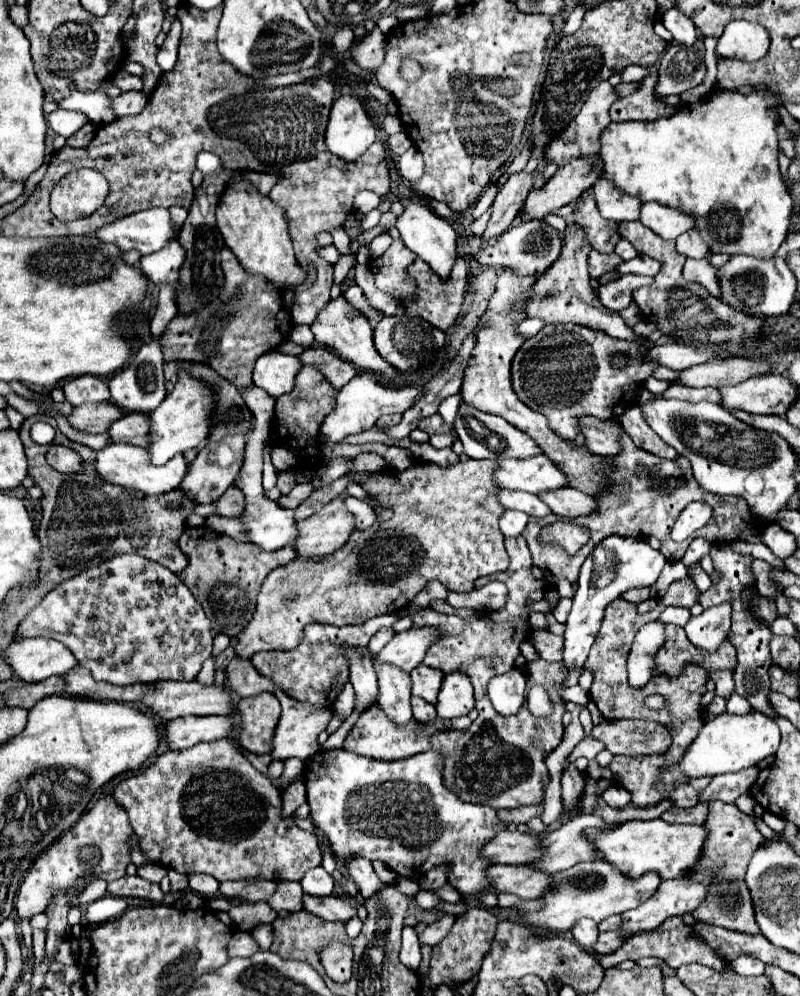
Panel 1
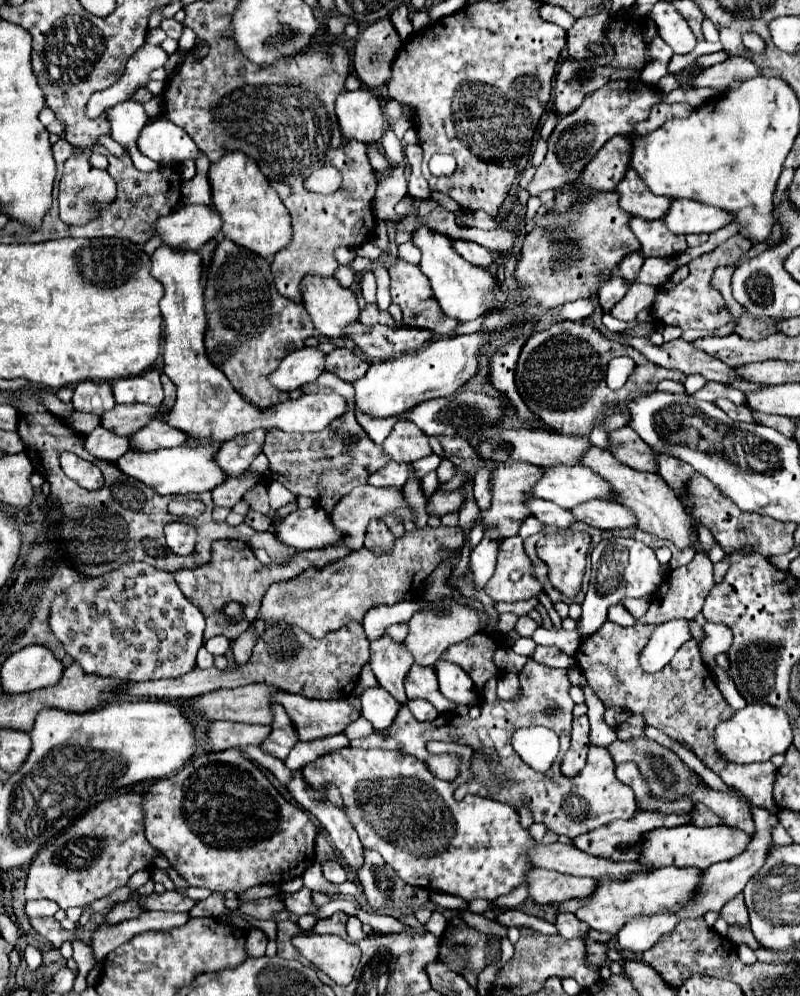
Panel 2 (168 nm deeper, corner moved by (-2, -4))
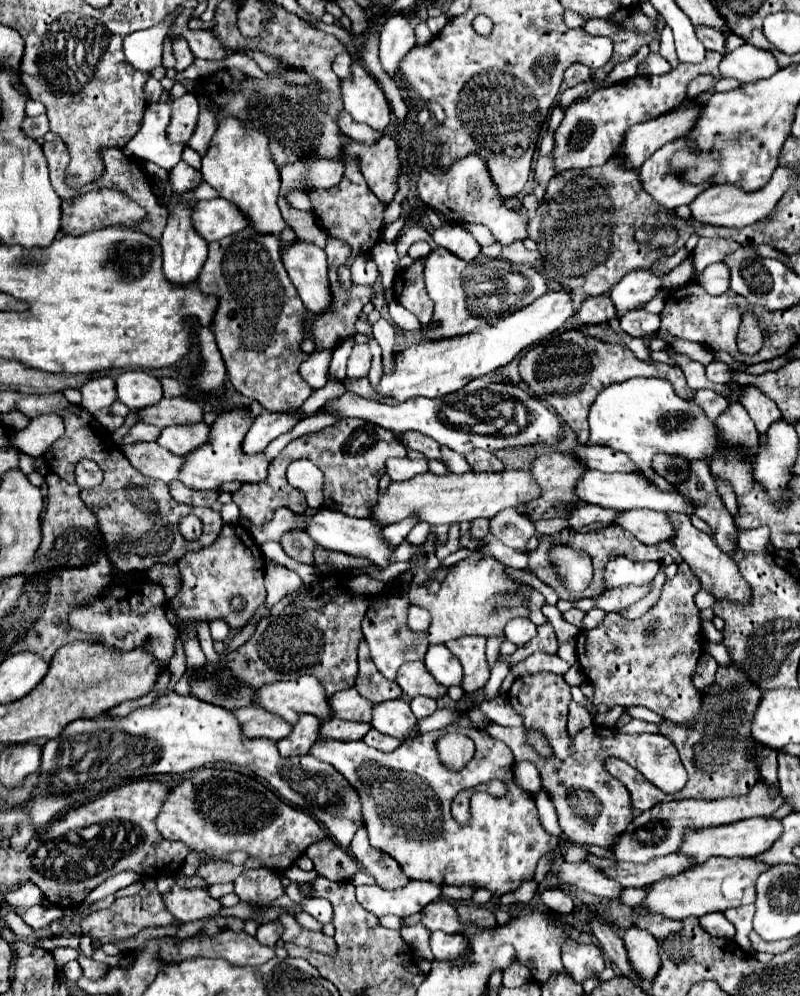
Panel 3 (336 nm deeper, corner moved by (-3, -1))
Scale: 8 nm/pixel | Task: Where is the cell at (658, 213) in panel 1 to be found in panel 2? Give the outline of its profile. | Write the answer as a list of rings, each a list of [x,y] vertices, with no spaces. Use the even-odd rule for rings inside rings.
[[[675,199],[663,217],[673,233],[713,233],[733,221],[733,213],[691,199]]]

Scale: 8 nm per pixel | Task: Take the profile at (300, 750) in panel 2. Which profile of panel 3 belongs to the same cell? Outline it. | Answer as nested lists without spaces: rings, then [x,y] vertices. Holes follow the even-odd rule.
[[[326,720],[320,724],[318,738],[338,738],[338,740],[362,740],[370,730],[370,724],[348,722],[348,720]]]

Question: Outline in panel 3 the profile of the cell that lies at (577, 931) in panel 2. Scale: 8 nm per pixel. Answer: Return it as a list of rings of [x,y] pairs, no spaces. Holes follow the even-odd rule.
[[[554,888],[554,890],[544,890],[544,892],[542,892],[542,902],[544,902],[554,914],[558,914],[560,918],[566,918],[568,914],[574,912],[574,902],[572,902],[572,898],[570,898],[566,892],[558,890],[558,888]]]

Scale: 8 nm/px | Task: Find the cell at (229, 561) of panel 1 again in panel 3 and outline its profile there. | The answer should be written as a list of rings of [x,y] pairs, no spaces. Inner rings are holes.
[[[224,526],[216,542],[200,552],[188,552],[180,562],[180,590],[172,598],[172,612],[180,624],[180,636],[184,640],[186,668],[198,670],[206,666],[206,656],[196,640],[196,630],[192,622],[212,622],[224,620],[230,628],[242,630],[254,616],[256,608],[266,600],[264,588],[264,554],[250,530],[242,526]]]

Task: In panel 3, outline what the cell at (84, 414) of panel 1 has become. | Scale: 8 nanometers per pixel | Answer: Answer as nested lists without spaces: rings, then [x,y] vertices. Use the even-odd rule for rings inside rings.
[[[190,396],[162,398],[160,402],[146,406],[144,410],[138,410],[136,416],[140,418],[140,422],[158,428],[166,428],[174,424],[194,424],[194,422],[202,422],[202,406],[198,406],[198,402],[192,400]]]

